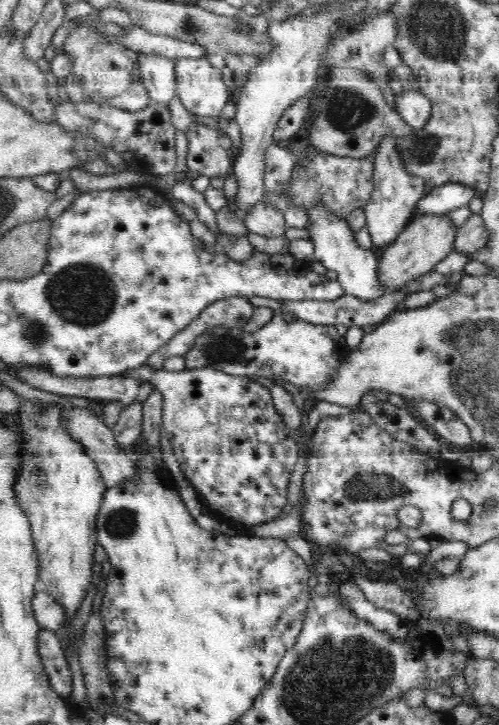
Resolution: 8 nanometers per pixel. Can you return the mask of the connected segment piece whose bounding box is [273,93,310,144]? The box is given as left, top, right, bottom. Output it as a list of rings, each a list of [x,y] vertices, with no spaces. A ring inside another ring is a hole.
[[[310,93],[304,94],[302,98],[298,98],[296,102],[292,103],[290,108],[287,108],[273,132],[273,140],[277,144],[282,144],[290,138],[295,138],[302,132],[305,126],[305,118],[309,113]]]

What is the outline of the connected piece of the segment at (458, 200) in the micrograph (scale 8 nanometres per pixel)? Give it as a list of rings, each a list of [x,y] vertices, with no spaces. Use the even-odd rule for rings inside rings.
[[[446,183],[433,189],[420,198],[416,204],[413,218],[428,214],[448,214],[456,208],[467,206],[477,196],[477,192],[469,186]]]

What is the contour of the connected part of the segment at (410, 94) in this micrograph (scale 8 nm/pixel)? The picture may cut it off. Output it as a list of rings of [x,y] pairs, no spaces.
[[[402,90],[402,94],[395,96],[396,112],[416,130],[426,126],[432,103],[430,99],[417,90]]]

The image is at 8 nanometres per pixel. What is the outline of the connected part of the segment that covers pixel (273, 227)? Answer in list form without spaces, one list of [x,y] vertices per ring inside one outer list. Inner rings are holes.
[[[262,199],[247,212],[243,222],[249,232],[267,237],[284,237],[284,230],[287,227],[284,221],[284,213],[274,206],[271,208]]]

